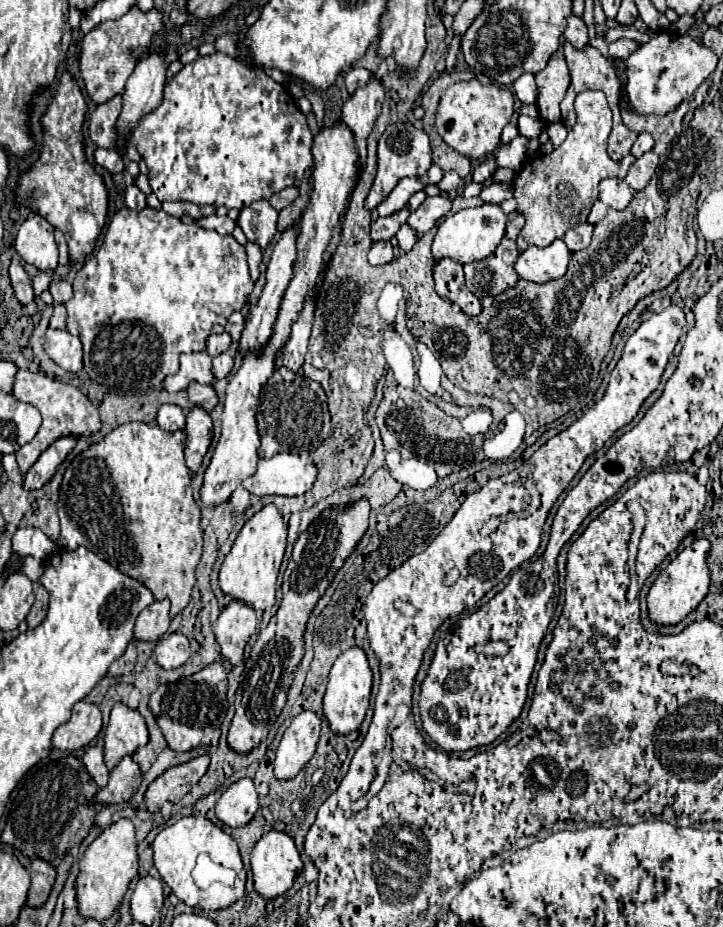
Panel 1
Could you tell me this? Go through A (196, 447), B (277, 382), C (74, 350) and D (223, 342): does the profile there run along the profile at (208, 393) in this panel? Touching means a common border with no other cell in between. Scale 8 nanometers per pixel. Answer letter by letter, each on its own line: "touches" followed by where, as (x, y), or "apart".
A: touches (202, 408)
B: apart
C: apart
D: apart

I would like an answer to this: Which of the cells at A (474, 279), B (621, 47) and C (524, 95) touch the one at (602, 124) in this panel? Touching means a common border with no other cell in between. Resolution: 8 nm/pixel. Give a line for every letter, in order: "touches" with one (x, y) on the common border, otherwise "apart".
A: touches (519, 230)
B: apart
C: apart

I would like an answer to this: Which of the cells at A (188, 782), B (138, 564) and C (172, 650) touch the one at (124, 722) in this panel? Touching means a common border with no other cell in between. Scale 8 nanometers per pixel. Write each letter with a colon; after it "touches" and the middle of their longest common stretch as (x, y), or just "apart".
A: apart
B: apart
C: apart

